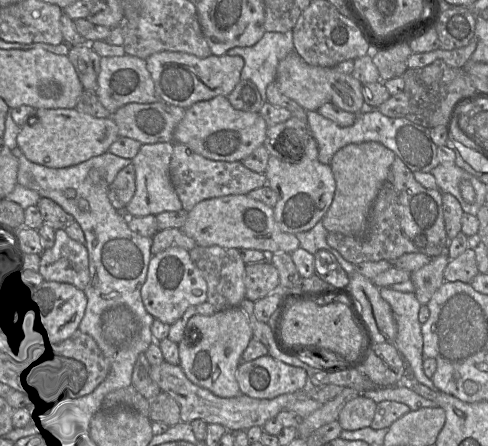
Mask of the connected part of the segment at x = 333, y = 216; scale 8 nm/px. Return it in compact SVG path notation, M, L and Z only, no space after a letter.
M378 142L348 144L338 150L331 162L336 189L333 201L322 219L329 233L363 237L369 222L372 205L389 175L396 154Z

